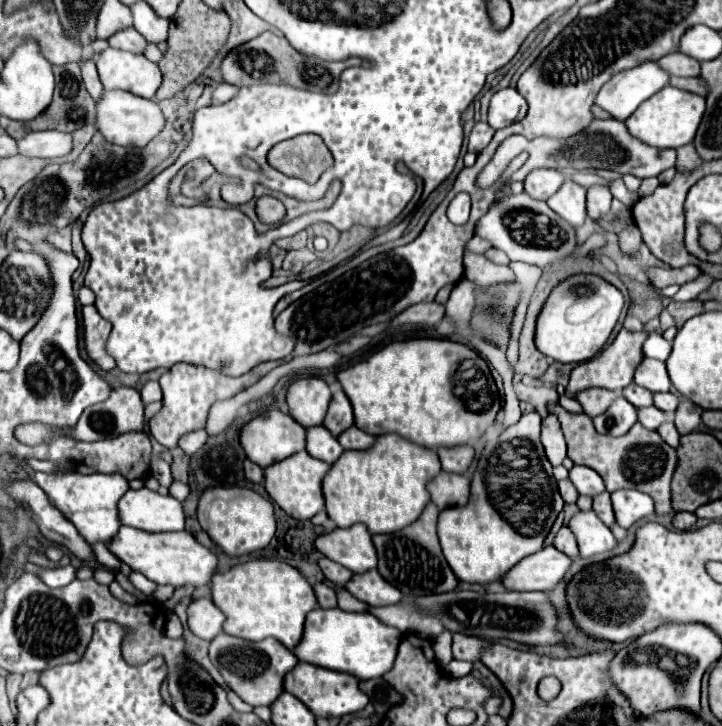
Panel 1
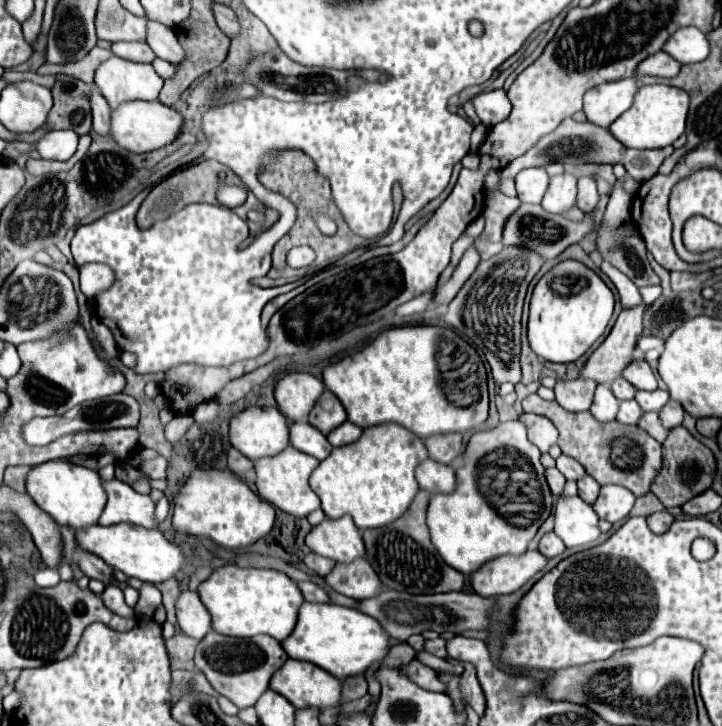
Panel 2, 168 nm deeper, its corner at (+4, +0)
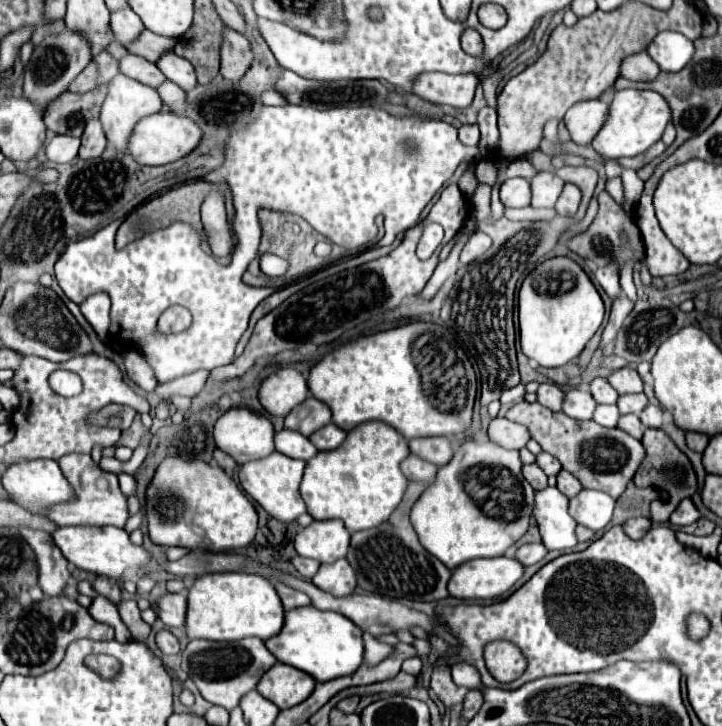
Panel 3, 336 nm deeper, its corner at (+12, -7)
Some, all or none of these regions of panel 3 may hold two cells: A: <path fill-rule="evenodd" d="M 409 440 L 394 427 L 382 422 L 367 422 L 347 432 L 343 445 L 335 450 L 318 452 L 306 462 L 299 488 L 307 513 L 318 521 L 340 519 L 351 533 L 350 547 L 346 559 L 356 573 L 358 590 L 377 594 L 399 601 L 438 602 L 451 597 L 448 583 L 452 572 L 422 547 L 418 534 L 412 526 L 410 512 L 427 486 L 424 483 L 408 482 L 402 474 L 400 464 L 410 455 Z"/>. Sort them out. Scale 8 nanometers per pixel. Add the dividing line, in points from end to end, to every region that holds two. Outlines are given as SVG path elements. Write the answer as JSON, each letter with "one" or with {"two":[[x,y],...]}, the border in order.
{"A":{"two":[[409,482],[398,505],[383,522],[377,526],[358,530],[351,534]]}}

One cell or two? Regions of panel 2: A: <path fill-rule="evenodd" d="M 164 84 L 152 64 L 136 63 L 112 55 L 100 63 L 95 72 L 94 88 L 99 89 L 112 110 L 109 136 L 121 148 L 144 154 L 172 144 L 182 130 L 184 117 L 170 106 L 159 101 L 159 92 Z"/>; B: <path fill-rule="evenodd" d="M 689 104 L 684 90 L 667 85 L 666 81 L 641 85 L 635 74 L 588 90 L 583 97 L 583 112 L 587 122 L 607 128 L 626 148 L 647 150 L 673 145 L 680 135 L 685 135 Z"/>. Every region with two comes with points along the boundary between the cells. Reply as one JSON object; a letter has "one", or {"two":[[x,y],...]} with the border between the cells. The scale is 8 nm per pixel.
{"A":{"two":[[158,100],[129,100],[112,111]]},"B":{"two":[[640,84],[635,92],[632,104],[607,129]]}}

